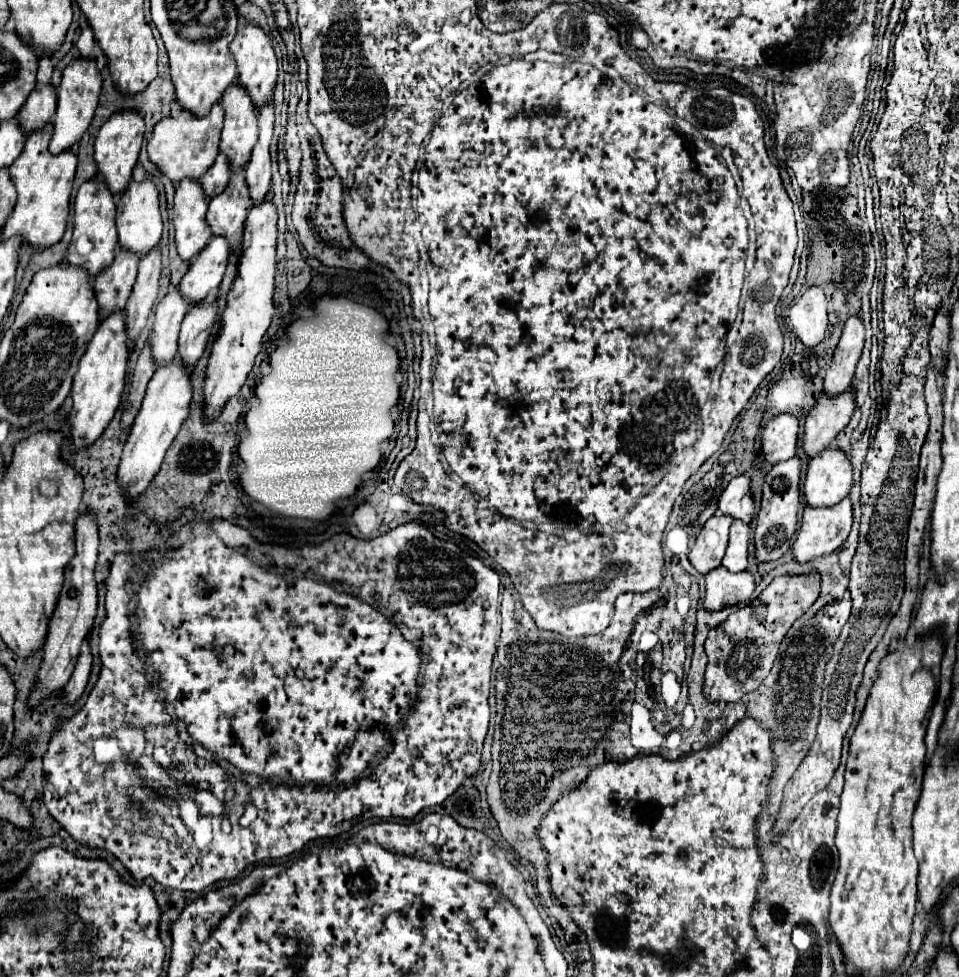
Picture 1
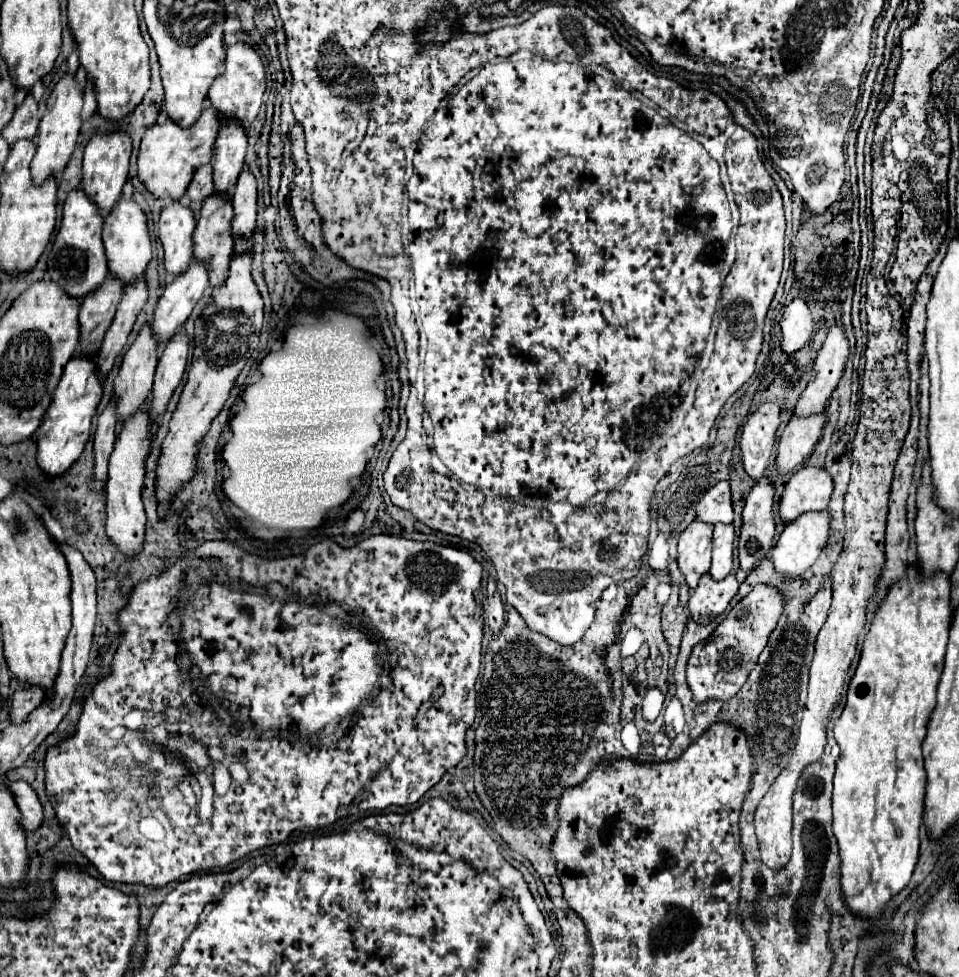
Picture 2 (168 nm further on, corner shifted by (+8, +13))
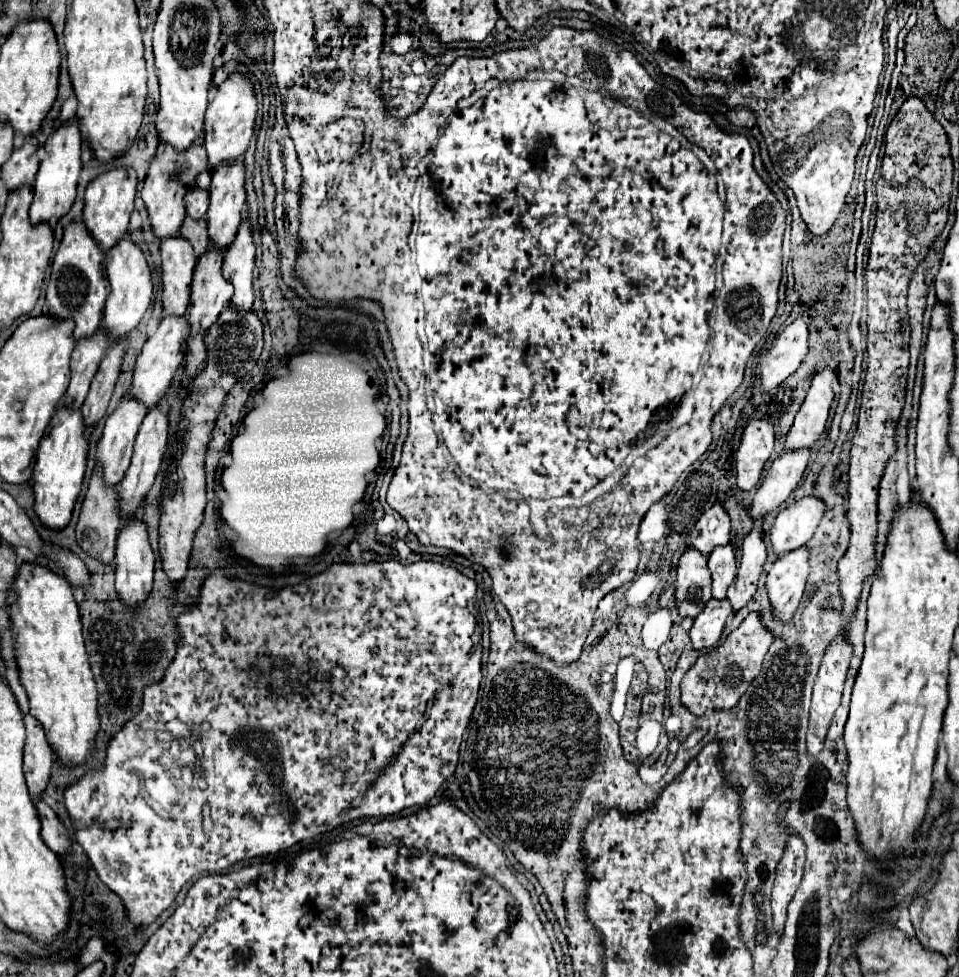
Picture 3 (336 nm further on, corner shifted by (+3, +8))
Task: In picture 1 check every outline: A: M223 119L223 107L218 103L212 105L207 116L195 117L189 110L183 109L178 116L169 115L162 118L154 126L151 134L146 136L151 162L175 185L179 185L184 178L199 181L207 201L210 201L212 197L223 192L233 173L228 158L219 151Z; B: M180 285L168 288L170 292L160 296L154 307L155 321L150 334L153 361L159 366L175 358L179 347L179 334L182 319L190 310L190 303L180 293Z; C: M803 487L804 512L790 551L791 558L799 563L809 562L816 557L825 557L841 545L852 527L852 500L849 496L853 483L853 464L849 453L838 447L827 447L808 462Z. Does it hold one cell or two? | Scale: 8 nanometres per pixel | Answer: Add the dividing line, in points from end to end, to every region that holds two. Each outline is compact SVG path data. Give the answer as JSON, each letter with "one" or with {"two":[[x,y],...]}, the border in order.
{"A":{"two":[[219,151],[215,156],[214,162],[199,180]]},"B":"one","C":{"two":[[848,495],[831,505],[804,505]]}}

